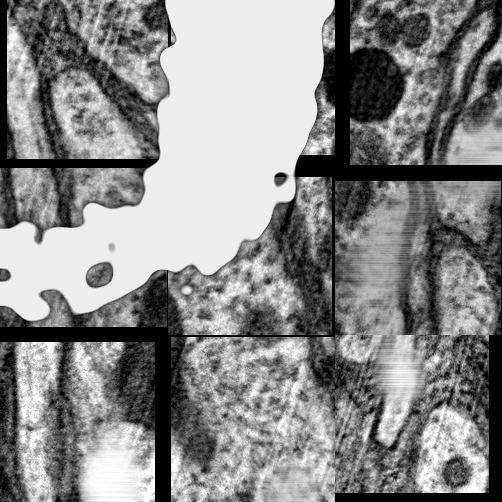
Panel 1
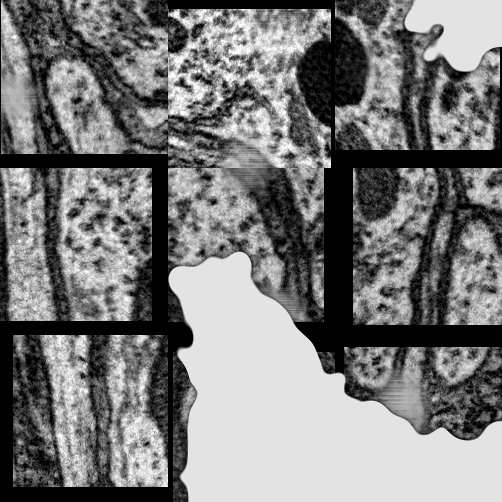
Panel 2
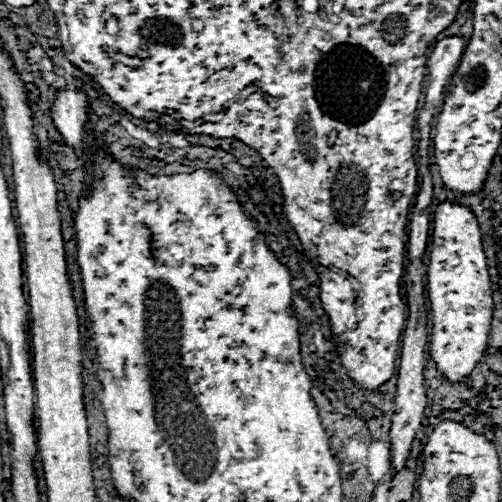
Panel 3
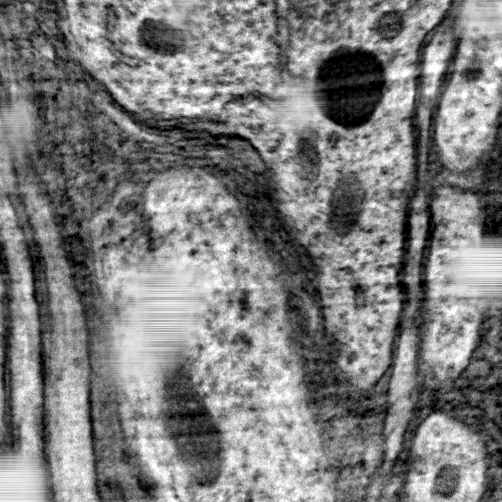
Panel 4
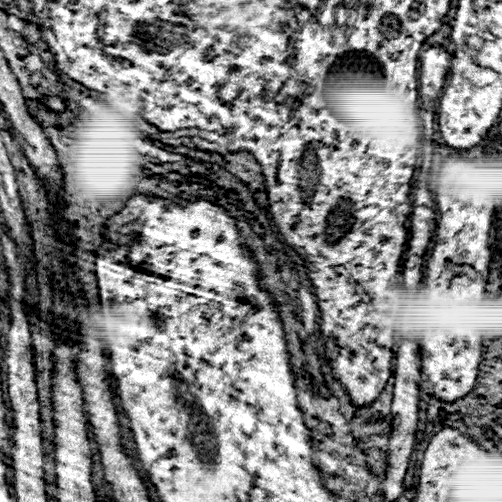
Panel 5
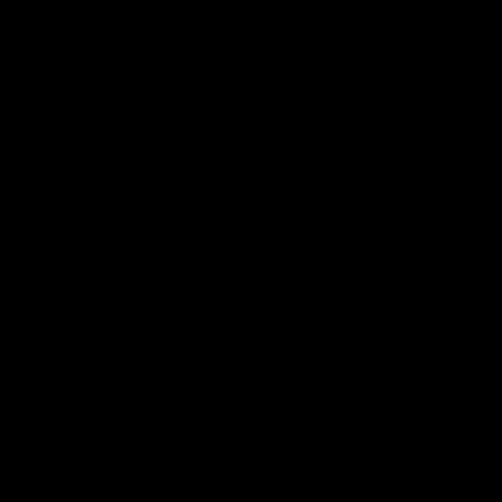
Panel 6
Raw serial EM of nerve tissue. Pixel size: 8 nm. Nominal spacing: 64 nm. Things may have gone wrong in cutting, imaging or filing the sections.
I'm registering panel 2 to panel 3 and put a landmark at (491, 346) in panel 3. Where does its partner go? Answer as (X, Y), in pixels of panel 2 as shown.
(485, 366)

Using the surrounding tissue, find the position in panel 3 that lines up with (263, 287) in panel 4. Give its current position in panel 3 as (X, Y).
(263, 295)

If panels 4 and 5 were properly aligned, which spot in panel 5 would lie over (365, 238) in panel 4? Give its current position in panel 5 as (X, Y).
(364, 235)

